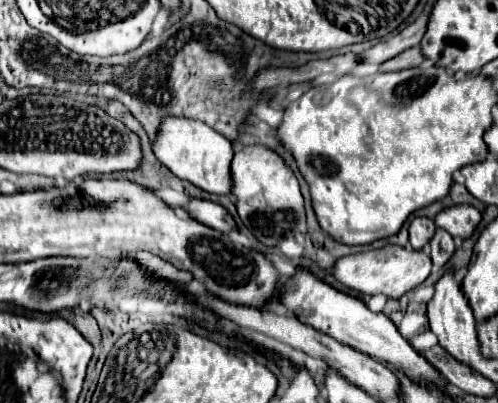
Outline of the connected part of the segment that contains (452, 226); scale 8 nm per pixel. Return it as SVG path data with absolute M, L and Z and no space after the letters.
M457 204L445 208L435 216L435 224L439 228L447 230L453 238L461 238L461 240L469 238L479 222L481 222L479 210L469 204Z

